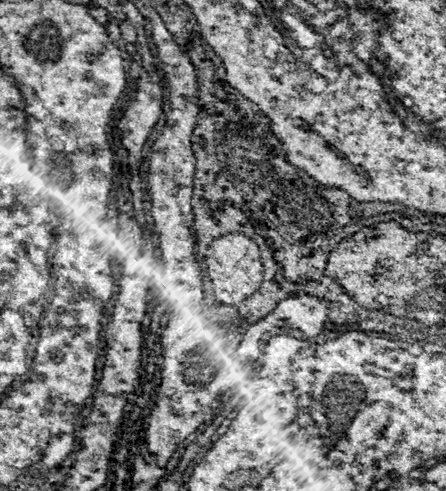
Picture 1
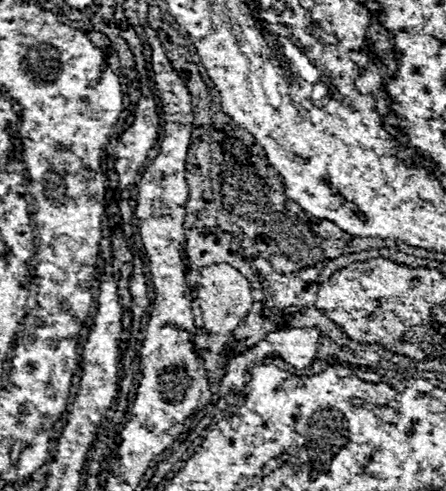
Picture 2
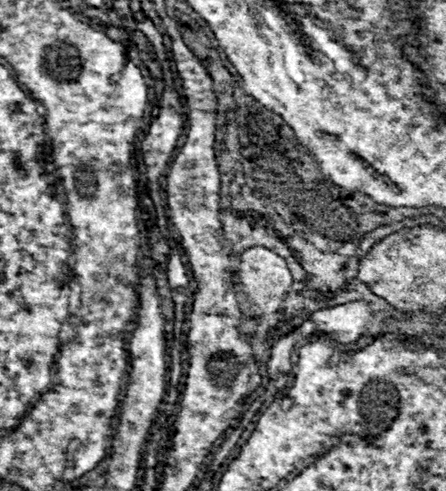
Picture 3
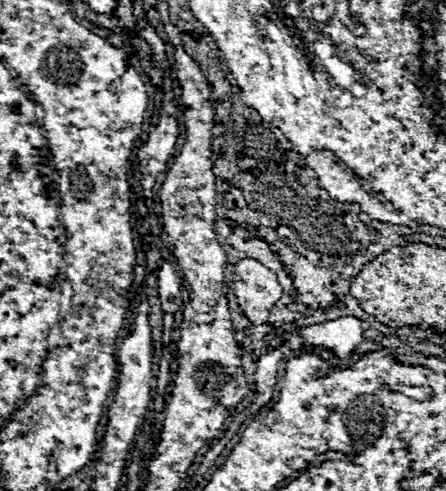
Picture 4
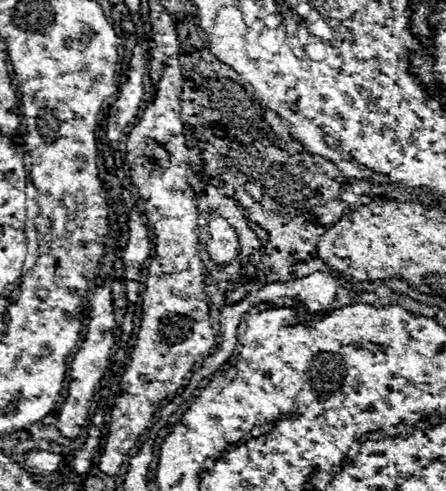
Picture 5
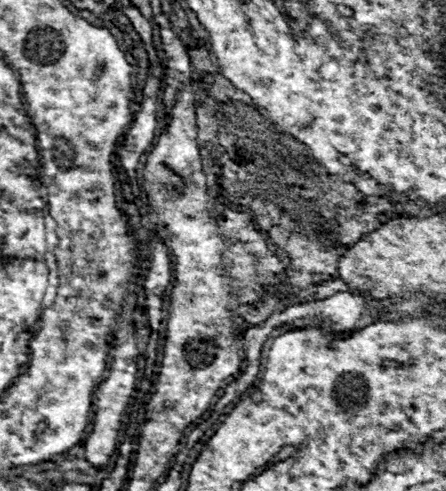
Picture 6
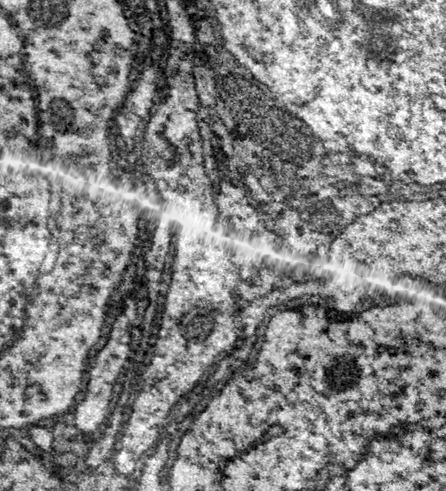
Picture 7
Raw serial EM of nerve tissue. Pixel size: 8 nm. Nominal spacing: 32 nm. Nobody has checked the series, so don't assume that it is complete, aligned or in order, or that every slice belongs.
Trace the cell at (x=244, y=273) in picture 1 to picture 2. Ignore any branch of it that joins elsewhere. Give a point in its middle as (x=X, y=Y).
(x=224, y=294)

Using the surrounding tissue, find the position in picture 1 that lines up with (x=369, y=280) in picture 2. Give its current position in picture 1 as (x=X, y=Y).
(x=379, y=244)

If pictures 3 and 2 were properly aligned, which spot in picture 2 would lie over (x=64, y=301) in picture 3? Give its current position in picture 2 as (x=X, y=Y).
(x=22, y=301)

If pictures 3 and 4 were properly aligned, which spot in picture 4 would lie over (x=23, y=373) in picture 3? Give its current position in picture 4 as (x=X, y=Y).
(x=10, y=374)

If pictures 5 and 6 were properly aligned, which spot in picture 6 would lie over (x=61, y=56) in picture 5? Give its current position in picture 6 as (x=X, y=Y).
(x=74, y=86)

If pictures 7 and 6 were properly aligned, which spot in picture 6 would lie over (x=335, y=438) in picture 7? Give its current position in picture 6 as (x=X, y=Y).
(x=346, y=455)

